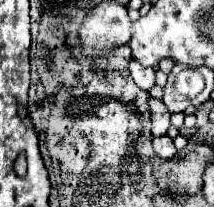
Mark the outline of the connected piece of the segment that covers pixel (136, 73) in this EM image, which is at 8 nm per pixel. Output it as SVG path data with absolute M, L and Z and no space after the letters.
M131 60L129 64L131 70L131 78L135 80L135 84L143 90L151 90L155 86L155 70L153 68L145 68L141 66L137 60Z

